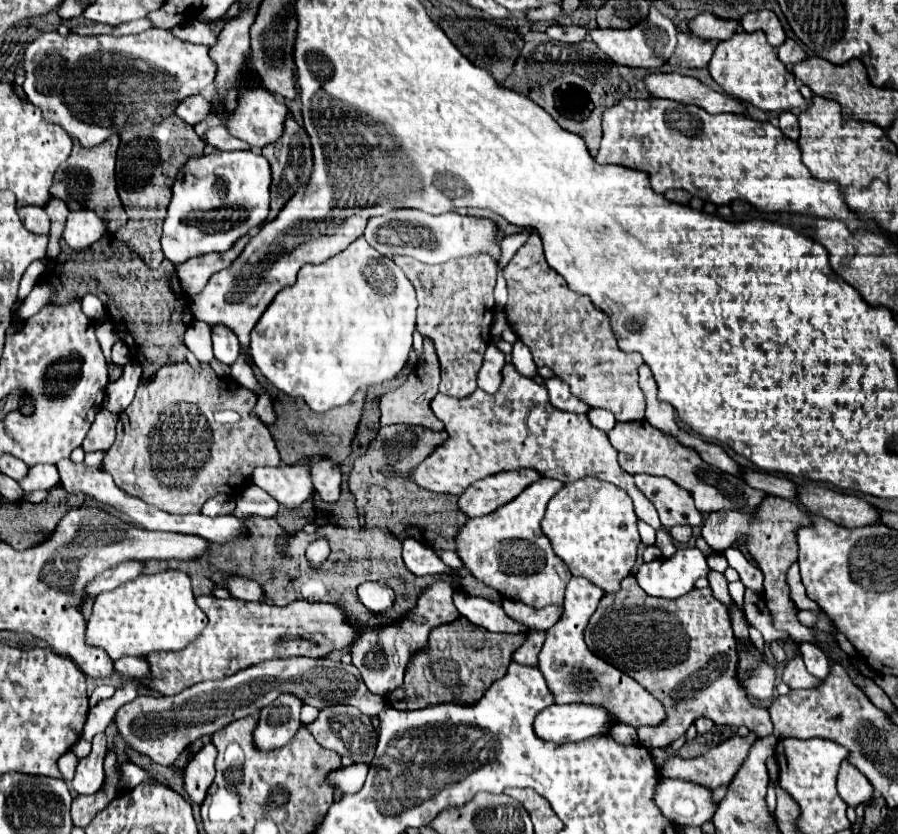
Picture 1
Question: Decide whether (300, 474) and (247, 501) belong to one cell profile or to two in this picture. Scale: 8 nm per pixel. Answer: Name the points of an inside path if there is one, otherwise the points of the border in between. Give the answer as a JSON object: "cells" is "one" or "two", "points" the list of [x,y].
{"cells":"two","points":[[251,482],[252,484],[260,487],[260,489],[266,491],[268,495],[271,495],[274,499],[276,499],[279,505]]}

